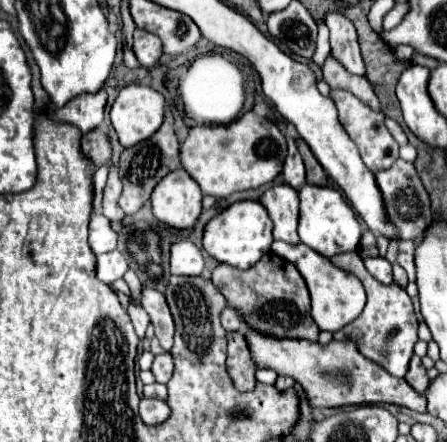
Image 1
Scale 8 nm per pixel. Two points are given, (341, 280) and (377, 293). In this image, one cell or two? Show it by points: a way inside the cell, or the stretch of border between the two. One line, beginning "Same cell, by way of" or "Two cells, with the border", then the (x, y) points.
Two cells, with the border (330, 259), (336, 266), (357, 276), (364, 285), (367, 294), (366, 307), (360, 316), (341, 330), (333, 333)

